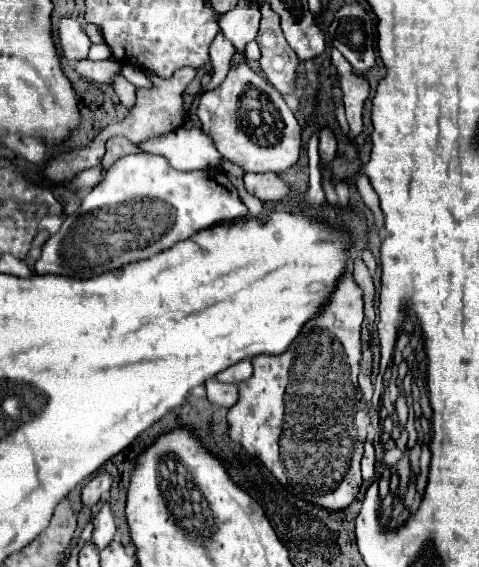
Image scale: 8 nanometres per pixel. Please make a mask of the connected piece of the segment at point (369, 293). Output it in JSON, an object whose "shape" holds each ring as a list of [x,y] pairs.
{"shape":[[[355,260],[353,266],[353,274],[351,278],[359,284],[361,292],[363,292],[363,300],[365,300],[365,314],[375,314],[375,286],[371,280],[371,274],[367,270],[367,266],[363,264],[363,260]]]}

